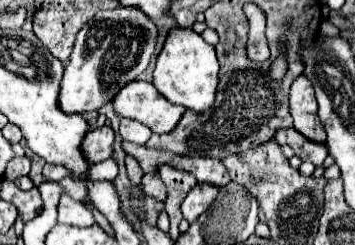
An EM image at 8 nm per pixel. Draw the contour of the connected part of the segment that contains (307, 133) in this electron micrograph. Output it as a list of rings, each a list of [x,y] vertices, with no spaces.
[[[303,74],[293,82],[291,86],[291,108],[293,126],[297,132],[301,132],[311,142],[325,142],[325,130],[321,128],[321,122],[317,120],[317,100],[311,86],[311,80],[307,80]]]

